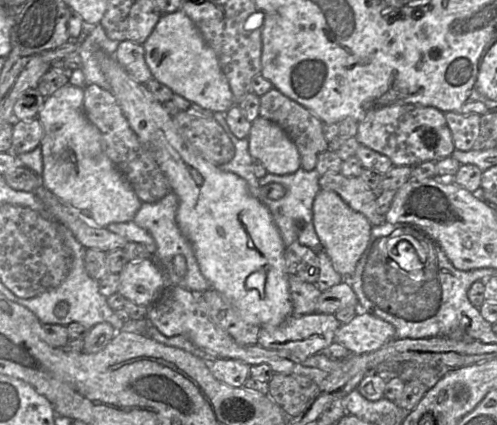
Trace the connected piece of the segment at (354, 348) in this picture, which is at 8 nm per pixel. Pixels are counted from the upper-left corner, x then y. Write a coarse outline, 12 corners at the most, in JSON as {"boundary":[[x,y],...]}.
{"boundary":[[366,311],[336,330],[350,353],[380,349],[395,337],[389,322]]}

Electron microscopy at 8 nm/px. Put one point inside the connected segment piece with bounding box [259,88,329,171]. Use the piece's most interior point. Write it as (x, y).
(306, 130)

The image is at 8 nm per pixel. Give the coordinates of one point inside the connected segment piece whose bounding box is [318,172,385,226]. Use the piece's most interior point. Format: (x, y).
(354, 191)

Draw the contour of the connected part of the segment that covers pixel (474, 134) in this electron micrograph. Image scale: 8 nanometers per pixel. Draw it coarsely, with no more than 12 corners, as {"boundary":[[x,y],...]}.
{"boundary":[[444,111],[455,149],[475,148],[478,113]]}

